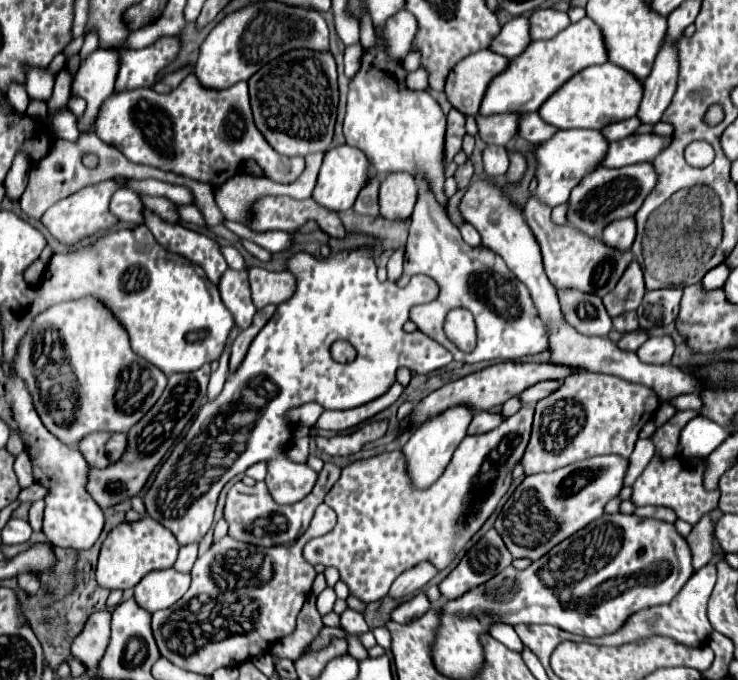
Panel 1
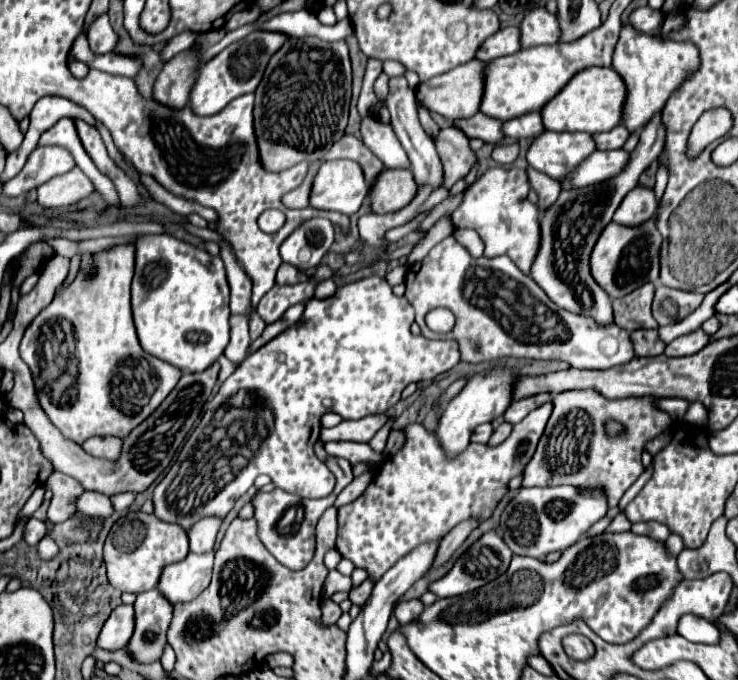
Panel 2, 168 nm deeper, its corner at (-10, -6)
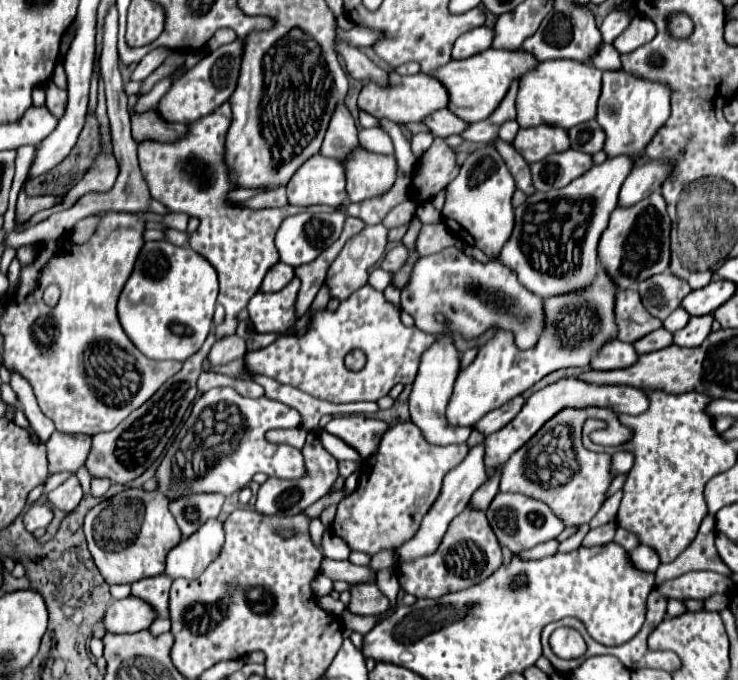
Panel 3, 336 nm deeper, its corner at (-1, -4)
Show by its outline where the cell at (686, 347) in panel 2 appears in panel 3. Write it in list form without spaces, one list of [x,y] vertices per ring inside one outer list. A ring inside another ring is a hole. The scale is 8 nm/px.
[[[707,314],[707,316],[693,316],[685,328],[681,328],[679,332],[673,334],[673,344],[675,346],[685,346],[685,348],[699,346],[709,336],[711,322],[713,322],[711,314]]]

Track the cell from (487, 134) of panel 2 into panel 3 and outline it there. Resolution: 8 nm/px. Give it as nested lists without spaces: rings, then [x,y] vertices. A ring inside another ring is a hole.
[[[447,108],[433,112],[433,114],[427,116],[423,122],[429,126],[431,134],[433,134],[433,136],[439,136],[439,138],[447,138],[447,136],[453,136],[453,134],[461,134],[461,130],[465,130],[465,126],[469,126],[465,120],[457,118],[457,116],[455,116],[451,110],[447,110]]]

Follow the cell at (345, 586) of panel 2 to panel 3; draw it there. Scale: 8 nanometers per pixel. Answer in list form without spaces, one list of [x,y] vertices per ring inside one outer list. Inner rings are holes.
[[[365,582],[365,584],[355,584],[351,586],[351,602],[349,610],[353,614],[361,616],[377,616],[383,614],[391,608],[389,598],[377,588],[375,582]]]

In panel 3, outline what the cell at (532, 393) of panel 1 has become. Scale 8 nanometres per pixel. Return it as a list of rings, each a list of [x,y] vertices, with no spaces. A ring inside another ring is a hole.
[[[515,396],[513,400],[509,400],[509,402],[503,404],[501,408],[497,408],[497,410],[485,414],[485,418],[481,418],[473,428],[477,428],[479,432],[483,432],[485,436],[487,436],[487,434],[493,434],[493,432],[497,432],[497,430],[501,430],[503,426],[507,426],[507,424],[519,414],[523,402],[525,402],[523,396]]]

